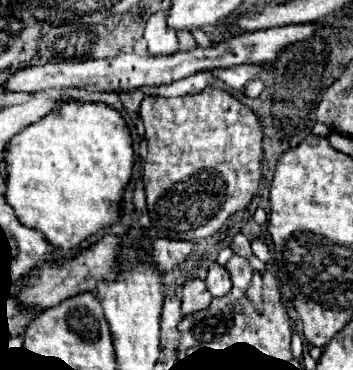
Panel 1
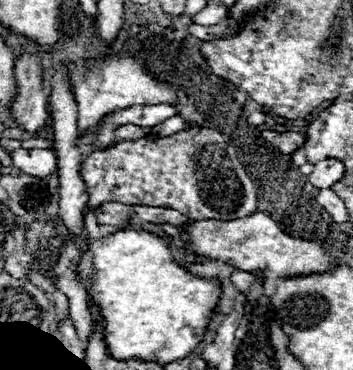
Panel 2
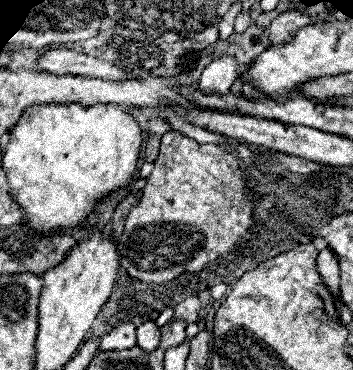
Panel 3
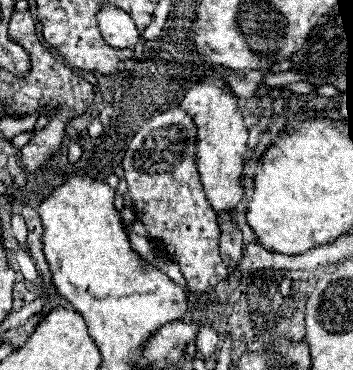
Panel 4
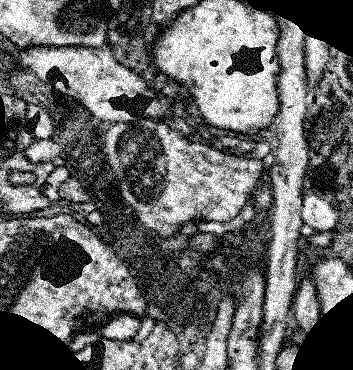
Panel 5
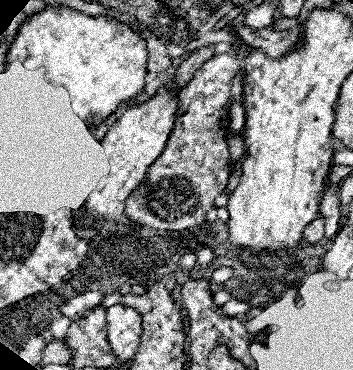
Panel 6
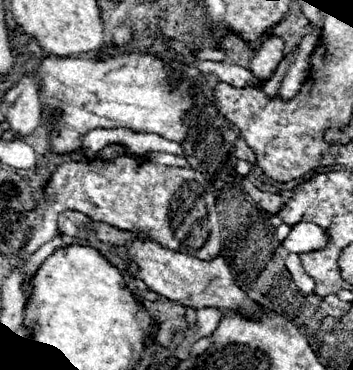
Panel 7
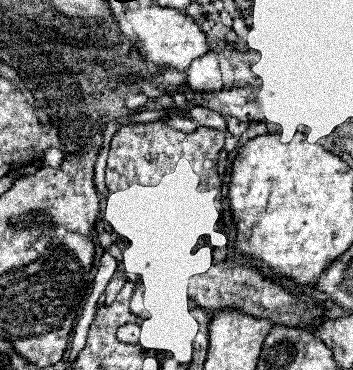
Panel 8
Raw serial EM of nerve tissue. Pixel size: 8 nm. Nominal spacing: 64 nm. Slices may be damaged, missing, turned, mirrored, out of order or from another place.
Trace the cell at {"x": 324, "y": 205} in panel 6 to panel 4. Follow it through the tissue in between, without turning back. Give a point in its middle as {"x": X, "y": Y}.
{"x": 19, "y": 233}

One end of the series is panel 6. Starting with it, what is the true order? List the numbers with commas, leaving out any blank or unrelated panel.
6, 4, 7, 2, 5, 3, 1, 8

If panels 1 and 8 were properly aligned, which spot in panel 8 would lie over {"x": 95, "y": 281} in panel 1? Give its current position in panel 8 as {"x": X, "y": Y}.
{"x": 271, "y": 309}

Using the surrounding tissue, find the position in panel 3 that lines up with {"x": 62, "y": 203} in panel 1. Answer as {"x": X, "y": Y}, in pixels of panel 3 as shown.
{"x": 50, "y": 189}

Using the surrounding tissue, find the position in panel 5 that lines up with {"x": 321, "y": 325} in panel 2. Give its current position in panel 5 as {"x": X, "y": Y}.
{"x": 69, "y": 1}

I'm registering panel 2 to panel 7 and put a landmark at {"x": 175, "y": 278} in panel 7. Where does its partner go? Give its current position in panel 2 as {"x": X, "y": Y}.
{"x": 217, "y": 243}

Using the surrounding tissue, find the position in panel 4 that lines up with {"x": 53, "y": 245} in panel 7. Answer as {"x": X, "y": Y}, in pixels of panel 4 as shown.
{"x": 259, "y": 247}

